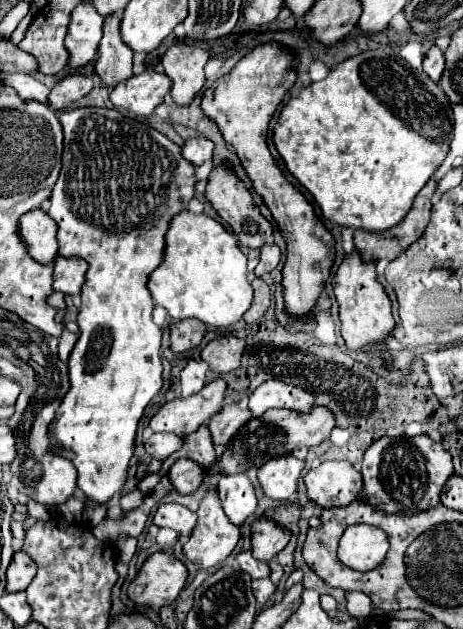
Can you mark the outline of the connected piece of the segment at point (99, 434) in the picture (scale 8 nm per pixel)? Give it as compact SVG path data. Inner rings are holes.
M66 108L58 112L58 120L64 128L64 154L62 154L62 170L58 176L58 182L52 190L50 196L50 218L58 224L58 244L60 244L60 252L62 256L80 256L84 258L90 266L86 272L86 282L82 286L82 306L80 306L80 314L78 314L78 326L80 326L80 336L78 342L68 358L68 376L70 376L70 390L66 392L62 404L56 410L56 416L52 420L52 428L50 428L50 438L56 444L54 450L58 454L62 454L64 458L72 460L72 464L78 470L78 488L84 490L84 494L88 496L88 500L92 502L108 502L112 498L114 492L120 492L126 480L126 470L128 470L128 460L134 452L134 436L136 436L136 426L138 420L142 418L144 408L148 406L148 402L158 394L158 390L162 388L162 360L160 360L160 338L162 332L160 328L152 322L152 310L154 310L154 300L146 288L148 276L154 268L158 268L158 262L162 262L162 250L164 250L164 234L166 228L172 220L172 216L176 216L180 210L186 208L186 204L192 200L194 196L194 166L188 164L182 156L180 156L180 146L176 146L174 142L170 142L164 134L160 134L158 130L150 128L148 124L142 124L138 120L132 120L124 114L120 114L118 110L110 110L110 108Z

